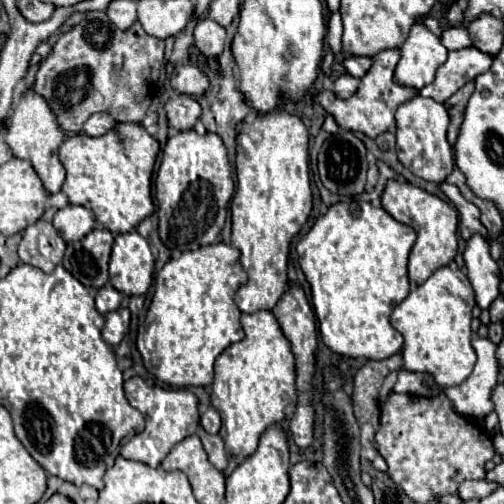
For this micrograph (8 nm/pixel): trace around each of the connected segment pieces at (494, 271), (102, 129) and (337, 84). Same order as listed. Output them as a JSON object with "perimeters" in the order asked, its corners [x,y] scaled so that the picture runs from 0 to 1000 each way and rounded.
{"perimeters":[[[[940,466],[929,478],[925,502],[925,542],[944,577],[944,597],[952,613],[968,613],[984,589],[992,589],[996,538],[988,518],[972,506],[972,482],[952,466]]],[[[190,224],[183,228],[171,244],[167,244],[167,268],[175,272],[198,272],[206,264],[214,264],[222,252],[230,248],[230,240],[218,232],[218,228],[206,228],[206,224]]],[[[687,145],[687,149],[679,149],[679,153],[671,153],[663,161],[663,188],[675,192],[675,196],[690,196],[690,192],[698,192],[706,185],[710,169],[714,169],[714,157]]]]}

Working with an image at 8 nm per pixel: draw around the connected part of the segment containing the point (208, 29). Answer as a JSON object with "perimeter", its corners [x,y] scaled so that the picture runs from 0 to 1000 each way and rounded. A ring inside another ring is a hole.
{"perimeter":[[[397,38],[385,58],[385,85],[409,113],[433,113],[444,97],[448,62],[421,38]]]}

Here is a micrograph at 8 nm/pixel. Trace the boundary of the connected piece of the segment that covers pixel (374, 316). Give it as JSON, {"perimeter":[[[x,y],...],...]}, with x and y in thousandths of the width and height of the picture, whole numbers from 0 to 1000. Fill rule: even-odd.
{"perimeter":[[[679,399],[651,415],[647,427],[631,431],[619,454],[591,478],[587,502],[607,558],[619,569],[619,601],[631,629],[639,677],[659,696],[687,708],[726,708],[754,716],[786,704],[802,673],[774,645],[774,621],[782,609],[813,581],[810,558],[810,506],[825,478],[825,458],[794,438],[786,438],[758,411],[738,411],[726,399]]]}

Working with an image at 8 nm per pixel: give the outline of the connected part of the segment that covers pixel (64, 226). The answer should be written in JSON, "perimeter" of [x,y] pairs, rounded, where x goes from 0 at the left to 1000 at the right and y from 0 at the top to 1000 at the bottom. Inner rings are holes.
{"perimeter":[[[131,407],[111,419],[107,450],[127,478],[159,478],[190,450],[190,438],[179,415],[159,407]]]}

